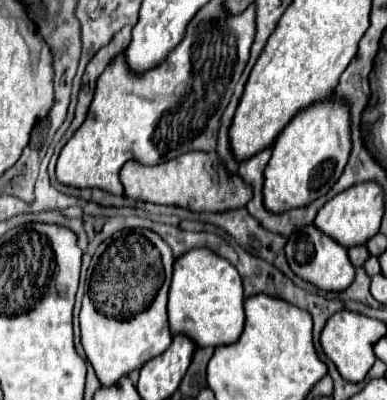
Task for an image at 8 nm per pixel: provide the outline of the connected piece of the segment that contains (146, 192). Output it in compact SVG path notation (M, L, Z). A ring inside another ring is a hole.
M193 150L179 158L173 158L173 160L155 164L155 166L147 166L137 160L129 160L121 170L121 182L125 186L125 194L131 198L141 198L143 202L183 206L193 212L205 212L205 210L223 212L227 208L245 206L253 196L253 188L249 184L245 184L245 180L239 174L231 176L231 188L215 188L211 174L205 170L207 156L209 156L207 152Z

